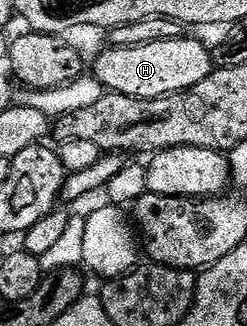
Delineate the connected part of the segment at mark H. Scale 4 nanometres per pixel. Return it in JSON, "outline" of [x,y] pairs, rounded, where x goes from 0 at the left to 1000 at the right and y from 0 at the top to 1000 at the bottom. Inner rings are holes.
{"outline":[[[737,107],[644,132],[595,132],[563,144],[441,144],[368,199],[372,233],[445,285],[530,291],[563,304],[668,298],[680,285],[737,285],[838,242],[866,218],[850,141]]]}

